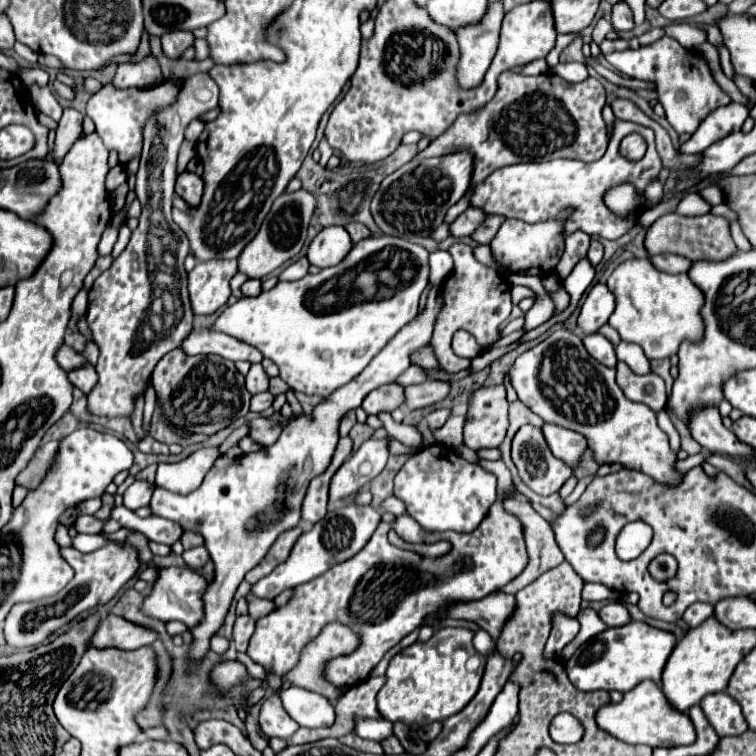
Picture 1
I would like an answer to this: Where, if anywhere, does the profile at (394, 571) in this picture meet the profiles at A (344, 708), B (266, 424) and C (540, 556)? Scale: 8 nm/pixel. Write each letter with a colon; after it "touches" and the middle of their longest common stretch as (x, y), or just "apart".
A: touches (360, 682)
B: apart
C: touches (524, 541)

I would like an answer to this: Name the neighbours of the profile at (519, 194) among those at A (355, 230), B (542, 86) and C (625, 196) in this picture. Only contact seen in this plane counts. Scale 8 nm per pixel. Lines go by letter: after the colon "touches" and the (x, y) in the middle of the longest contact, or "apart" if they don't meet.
A: apart
B: touches (537, 161)
C: touches (618, 185)

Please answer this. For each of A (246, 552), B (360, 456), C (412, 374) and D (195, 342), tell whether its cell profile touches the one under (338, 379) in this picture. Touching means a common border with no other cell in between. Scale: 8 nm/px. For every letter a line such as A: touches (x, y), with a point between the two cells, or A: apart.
A: touches (370, 360)
B: apart
C: apart
D: touches (239, 339)

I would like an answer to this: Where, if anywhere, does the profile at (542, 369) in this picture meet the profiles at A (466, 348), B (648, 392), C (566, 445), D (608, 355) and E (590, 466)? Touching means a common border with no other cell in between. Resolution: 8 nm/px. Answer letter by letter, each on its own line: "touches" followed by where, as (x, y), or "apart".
A: apart
B: touches (631, 399)
C: touches (570, 429)
D: touches (593, 357)
E: touches (593, 456)

